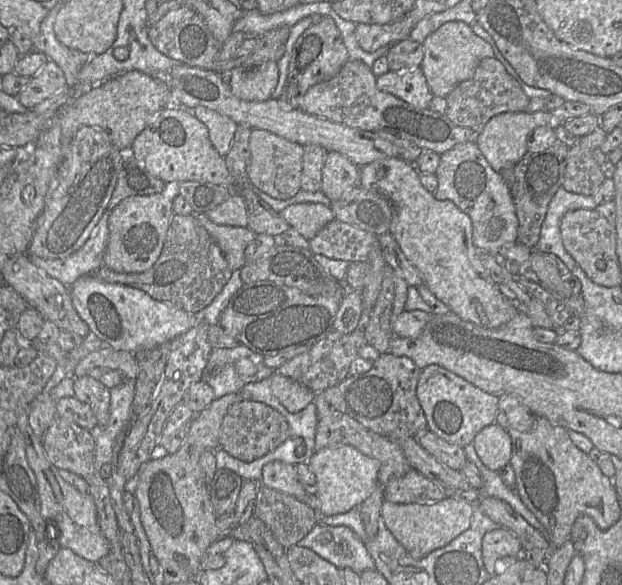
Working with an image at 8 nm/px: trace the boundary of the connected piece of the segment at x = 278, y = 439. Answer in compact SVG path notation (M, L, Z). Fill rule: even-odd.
M242 400L230 406L224 416L220 448L237 459L250 462L276 449L288 435L288 422L277 410L261 402Z

